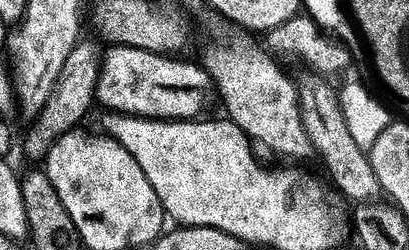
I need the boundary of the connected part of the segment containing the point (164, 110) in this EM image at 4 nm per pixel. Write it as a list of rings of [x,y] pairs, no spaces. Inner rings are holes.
[[[118,46],[114,49],[115,65],[106,63],[102,67],[99,79],[98,101],[107,110],[116,110],[122,115],[137,115],[149,119],[173,119],[187,122],[198,119],[206,102],[207,94],[213,86],[212,79],[198,63],[189,64],[162,53],[136,49],[135,47]]]

